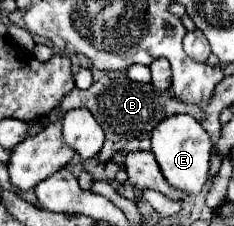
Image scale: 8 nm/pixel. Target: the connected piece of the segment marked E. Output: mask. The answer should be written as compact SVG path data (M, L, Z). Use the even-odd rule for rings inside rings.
M170 115L162 119L152 131L152 153L160 165L160 171L164 173L166 181L172 187L184 191L188 197L198 195L206 183L210 151L212 151L210 135L192 115Z

